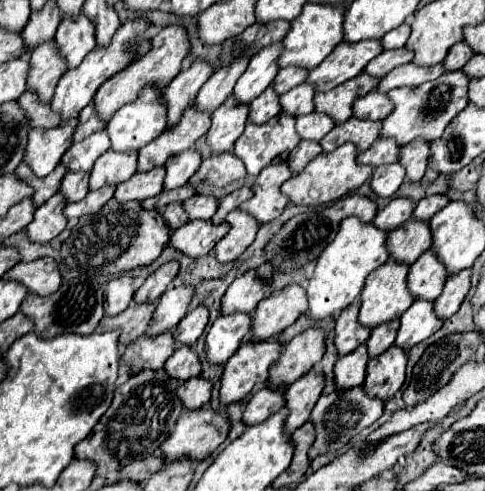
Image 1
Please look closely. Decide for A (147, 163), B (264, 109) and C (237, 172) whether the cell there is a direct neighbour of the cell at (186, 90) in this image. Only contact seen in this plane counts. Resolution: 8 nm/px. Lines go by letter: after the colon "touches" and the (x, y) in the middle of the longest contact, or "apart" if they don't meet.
A: touches (182, 114)
B: apart
C: apart

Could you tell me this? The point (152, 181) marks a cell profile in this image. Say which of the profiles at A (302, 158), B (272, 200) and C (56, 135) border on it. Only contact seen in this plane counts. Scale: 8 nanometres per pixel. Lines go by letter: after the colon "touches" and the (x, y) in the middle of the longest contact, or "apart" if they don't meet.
A: apart
B: apart
C: apart

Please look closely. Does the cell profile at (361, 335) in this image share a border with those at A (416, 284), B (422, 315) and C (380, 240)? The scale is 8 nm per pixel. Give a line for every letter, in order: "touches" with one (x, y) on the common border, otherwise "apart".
A: apart
B: apart
C: touches (348, 306)

